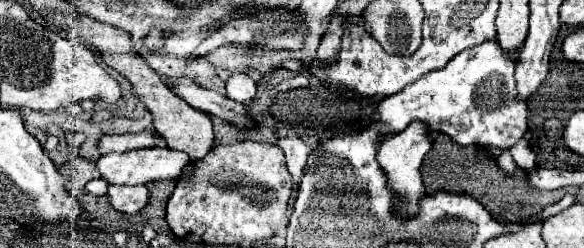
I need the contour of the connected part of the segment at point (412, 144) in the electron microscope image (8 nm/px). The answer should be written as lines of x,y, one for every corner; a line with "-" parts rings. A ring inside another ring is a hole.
413,121
413,125
409,125
405,131
387,137
377,151
377,163
383,169
389,187
393,189
393,193
397,193
397,197
401,197
401,201
405,201
405,205
401,205
401,217
413,217
413,213
417,213
417,205
421,203
421,197
427,195
419,169
429,149
431,149
431,139
427,125
421,121

